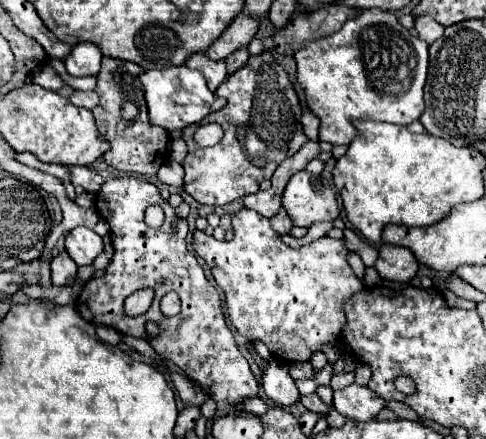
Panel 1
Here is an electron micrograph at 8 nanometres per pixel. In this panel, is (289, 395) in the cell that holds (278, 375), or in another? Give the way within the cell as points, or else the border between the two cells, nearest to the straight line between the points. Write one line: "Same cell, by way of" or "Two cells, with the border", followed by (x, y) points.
Same cell, by way of (286, 384)

